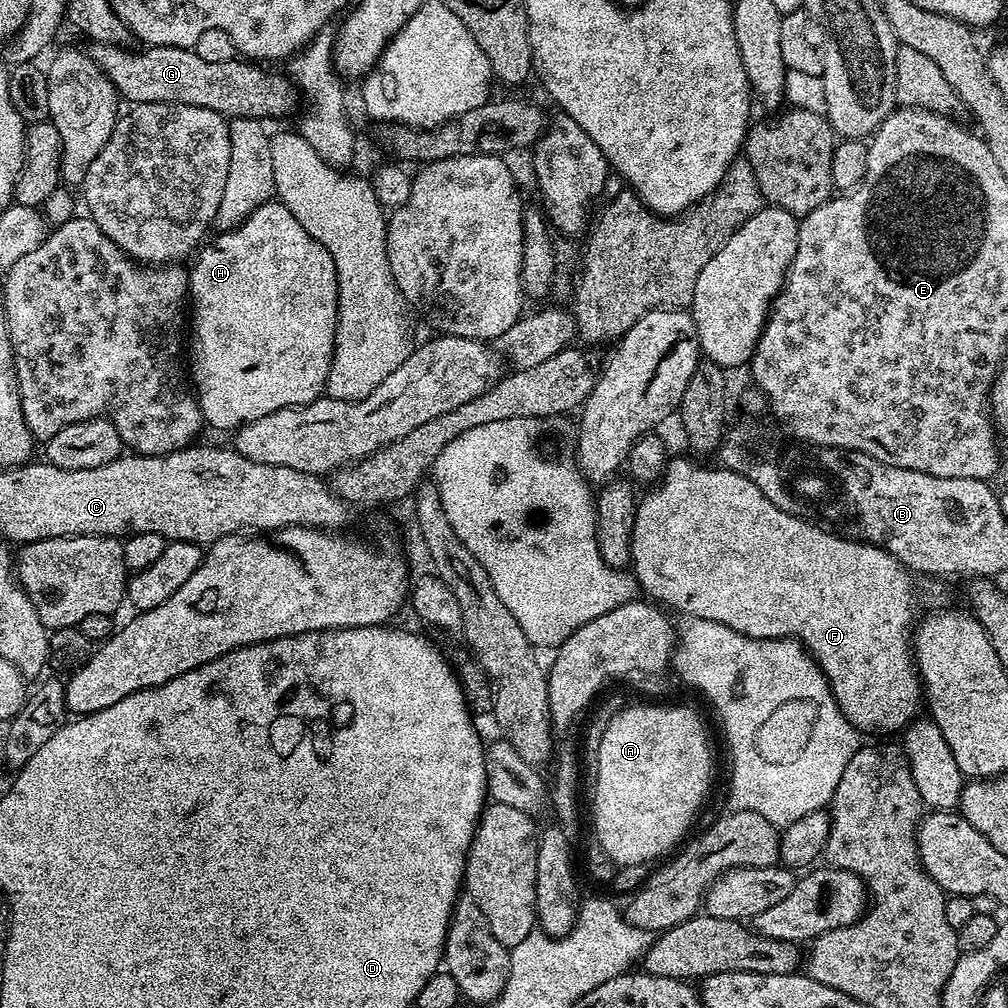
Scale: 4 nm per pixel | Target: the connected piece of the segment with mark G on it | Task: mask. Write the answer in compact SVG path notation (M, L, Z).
M106 44L91 49L90 55L98 67L104 72L123 99L132 104L185 104L186 106L202 106L206 110L214 110L226 118L254 118L264 122L275 116L288 116L298 104L298 89L287 75L279 76L276 72L267 72L267 67L244 58L230 62L205 62L190 48L174 46L144 46L141 52L131 52L131 47L118 44Z

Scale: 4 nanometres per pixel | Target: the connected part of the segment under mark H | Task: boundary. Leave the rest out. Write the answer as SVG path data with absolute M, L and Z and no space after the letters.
M279 202L258 206L246 222L211 240L199 249L196 265L190 268L190 380L198 392L200 387L203 419L216 428L235 430L274 410L321 399L328 387L338 314L334 258L326 254L326 246L314 242Z

